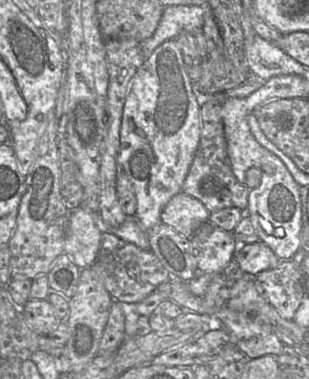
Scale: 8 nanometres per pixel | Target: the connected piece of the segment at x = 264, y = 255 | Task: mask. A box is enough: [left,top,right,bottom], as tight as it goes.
[233,242,281,275]

